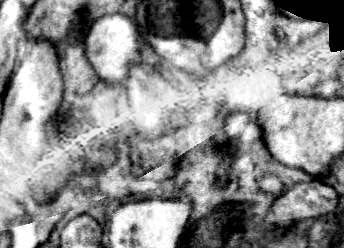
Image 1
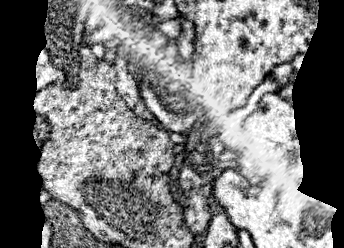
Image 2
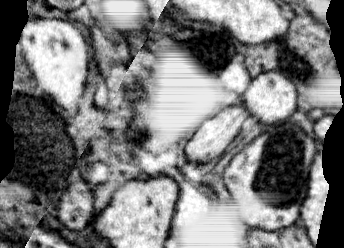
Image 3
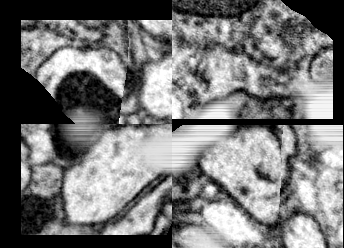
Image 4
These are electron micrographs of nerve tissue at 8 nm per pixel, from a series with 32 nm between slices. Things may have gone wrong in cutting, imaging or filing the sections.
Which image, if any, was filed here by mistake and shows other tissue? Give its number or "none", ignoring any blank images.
2

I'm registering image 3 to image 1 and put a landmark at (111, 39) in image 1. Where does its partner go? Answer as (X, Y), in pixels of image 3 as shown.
(277, 95)

